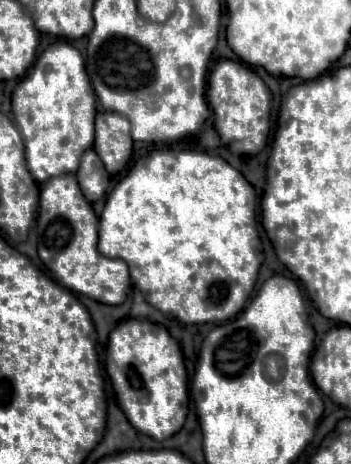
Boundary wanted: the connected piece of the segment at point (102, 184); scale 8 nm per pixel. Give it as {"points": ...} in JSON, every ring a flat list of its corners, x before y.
{"points":[[92,148,82,154,76,178,80,182,80,190,82,190,84,198,88,202,96,202,98,198,102,198,110,184,110,174,106,172,104,164,100,162,98,154]]}

